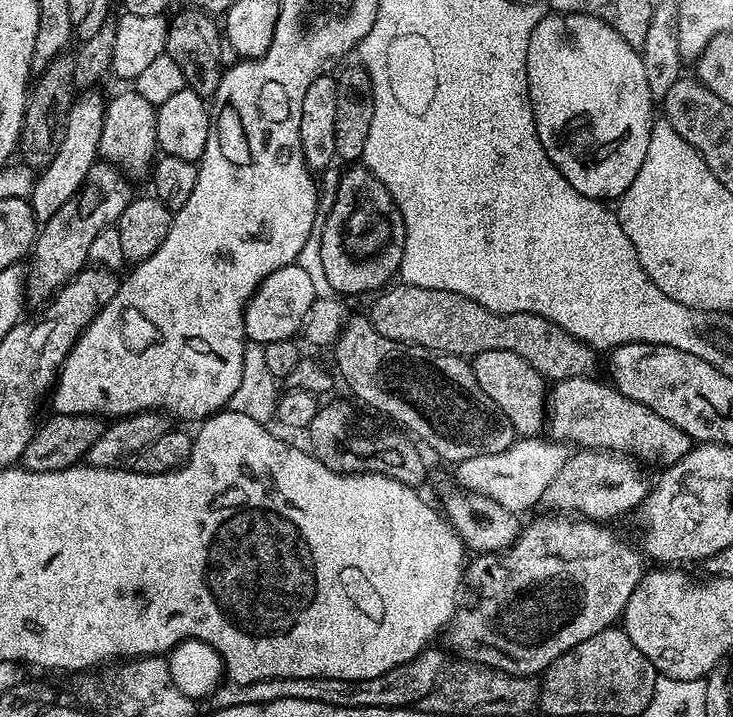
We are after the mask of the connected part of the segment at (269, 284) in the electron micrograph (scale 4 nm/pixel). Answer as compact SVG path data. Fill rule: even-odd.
M298 263L287 264L282 266L282 270L274 270L274 274L260 283L256 293L244 305L245 337L262 345L293 339L303 329L304 319L314 301L316 296L313 283L302 266Z

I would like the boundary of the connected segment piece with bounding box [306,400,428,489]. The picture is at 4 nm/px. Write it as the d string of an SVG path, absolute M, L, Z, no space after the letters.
M332 400L329 404L321 403L317 407L314 414L314 422L310 422L310 426L306 430L308 436L307 447L312 455L318 458L318 462L322 462L322 466L326 466L330 470L340 472L344 476L355 476L362 472L373 472L374 474L382 474L394 478L398 482L402 482L406 486L419 489L420 483L424 480L428 468L424 465L424 456L419 452L417 441L411 435L405 434L403 431L396 432L372 432L369 436L356 436L356 428L352 425L352 408L344 400Z

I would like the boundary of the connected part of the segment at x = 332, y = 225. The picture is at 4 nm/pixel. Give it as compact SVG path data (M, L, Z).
M345 167L341 174L341 182L338 183L334 206L330 207L322 226L323 269L326 270L327 281L333 286L334 292L345 297L360 296L363 292L379 293L399 273L403 249L404 216L398 210L390 190L386 190L386 186L382 186L382 182L378 182L378 178L374 178L374 174L368 168Z

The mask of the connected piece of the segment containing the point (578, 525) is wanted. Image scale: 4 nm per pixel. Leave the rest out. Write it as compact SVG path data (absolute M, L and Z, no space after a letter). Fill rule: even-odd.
M544 514L548 516L540 516L533 524L525 523L523 525L520 536L515 544L510 548L504 549L502 552L486 552L476 554L467 561L466 564L466 584L476 591L476 601L469 608L461 607L456 615L452 618L452 623L446 629L446 637L448 636L449 653L457 652L459 659L464 662L473 664L484 664L487 668L494 670L502 670L506 674L514 674L515 676L531 676L539 677L544 673L548 666L560 655L578 646L580 642L584 642L586 638L590 638L599 631L613 627L623 617L624 609L627 606L630 596L638 586L640 580L646 573L646 560L639 551L636 552L623 540L620 536L615 536L611 532L611 527L605 526L603 523L577 518L572 514Z

